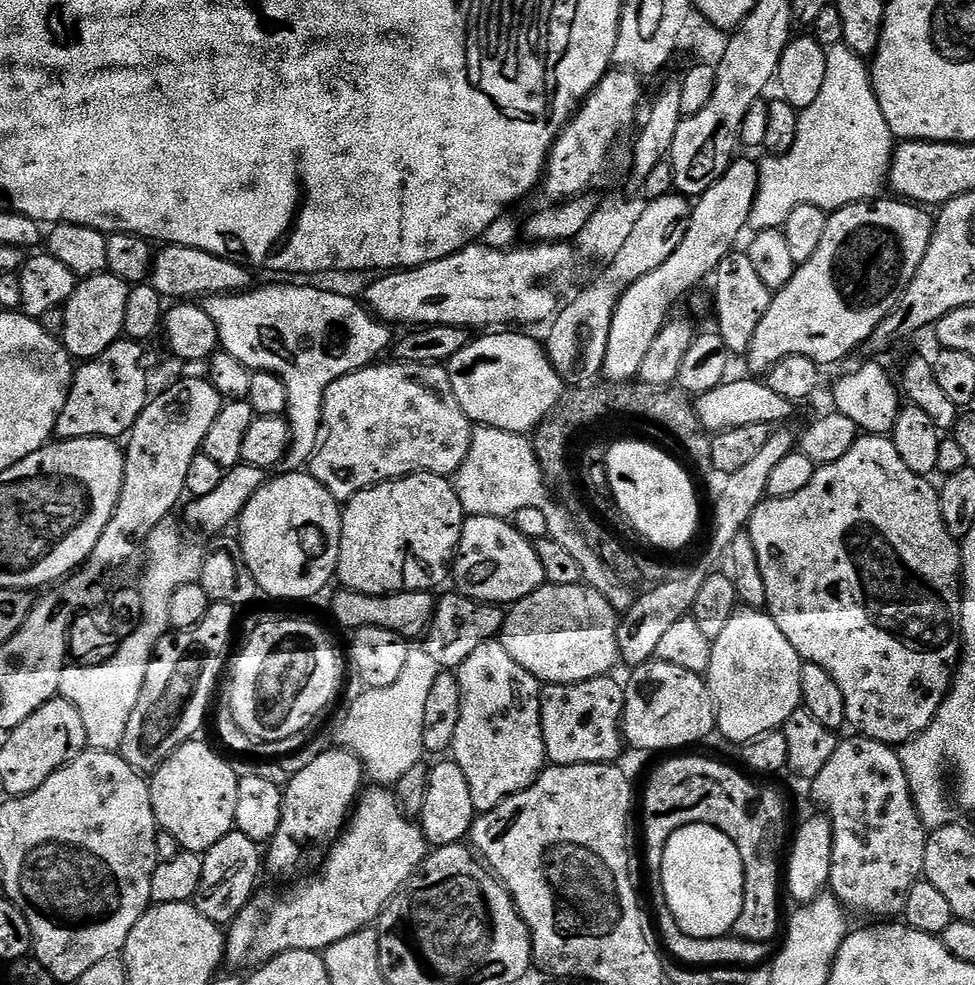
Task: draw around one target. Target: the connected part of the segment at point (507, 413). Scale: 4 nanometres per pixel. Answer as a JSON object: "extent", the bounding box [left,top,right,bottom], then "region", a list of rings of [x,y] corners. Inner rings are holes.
{"extent":[446,330,566,434],"region":[[[496,330],[491,334],[480,334],[477,338],[469,339],[465,348],[458,350],[458,354],[454,354],[454,358],[447,361],[446,367],[448,377],[450,378],[450,386],[454,390],[454,398],[458,398],[458,406],[462,406],[462,410],[476,426],[487,426],[489,428],[497,428],[498,430],[506,430],[507,432],[519,432],[521,434],[531,433],[543,422],[545,418],[550,416],[555,408],[563,401],[566,395],[566,381],[562,379],[554,370],[554,366],[548,357],[548,349],[543,343],[540,344],[532,336],[523,336],[520,330]]]}

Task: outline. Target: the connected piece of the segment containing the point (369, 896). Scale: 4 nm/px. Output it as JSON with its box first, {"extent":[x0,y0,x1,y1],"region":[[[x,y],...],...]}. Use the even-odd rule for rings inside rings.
{"extent":[226,786,429,968],"region":[[[384,786],[369,787],[357,800],[346,830],[327,849],[328,857],[320,868],[320,876],[310,877],[305,884],[298,885],[285,896],[276,897],[272,892],[257,891],[238,918],[232,920],[226,932],[227,963],[236,968],[244,968],[247,964],[259,966],[283,952],[320,952],[334,942],[342,942],[342,938],[350,938],[350,934],[369,927],[379,917],[398,889],[418,871],[429,851],[428,839],[419,823],[405,814],[395,791]]]}

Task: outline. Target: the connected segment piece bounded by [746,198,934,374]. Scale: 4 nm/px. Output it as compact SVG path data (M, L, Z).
M877 198L875 200L863 200L861 204L848 204L844 208L838 208L831 213L826 222L826 231L822 237L822 243L818 245L818 251L808 259L804 264L797 267L794 278L790 278L790 282L786 282L784 288L779 289L773 295L770 302L770 310L766 310L766 314L762 318L762 322L758 322L758 330L754 330L754 340L750 342L746 359L748 359L749 373L766 374L778 362L782 362L782 358L790 358L791 356L801 356L802 358L810 358L815 364L827 366L827 364L836 364L839 360L844 360L856 347L867 345L868 339L874 334L874 330L883 322L892 311L896 308L896 304L902 298L902 294L906 290L906 286L910 286L910 282L914 278L914 274L918 274L918 266L922 266L922 258L926 258L926 250L930 246L930 238L932 237L932 229L934 227L933 217L927 216L923 207L917 206L912 202L905 202L900 198L891 198L892 200L884 200L885 198Z

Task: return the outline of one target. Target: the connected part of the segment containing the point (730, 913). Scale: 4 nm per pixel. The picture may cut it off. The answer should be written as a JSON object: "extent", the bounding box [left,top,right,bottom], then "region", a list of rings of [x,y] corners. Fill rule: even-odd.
{"extent":[658,825,743,941],"region":[[[687,825],[670,835],[658,869],[666,902],[678,926],[695,940],[719,941],[733,931],[743,904],[743,862],[738,847],[720,829]]]}

